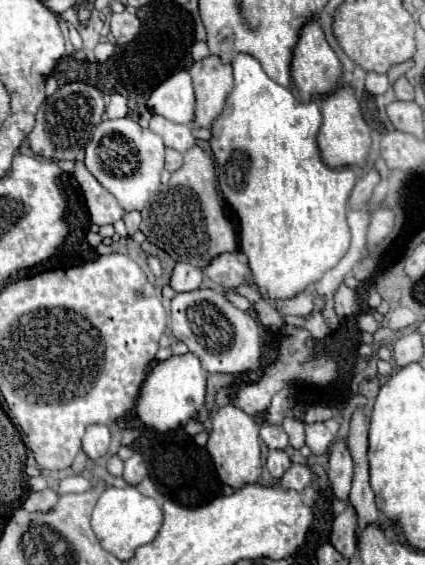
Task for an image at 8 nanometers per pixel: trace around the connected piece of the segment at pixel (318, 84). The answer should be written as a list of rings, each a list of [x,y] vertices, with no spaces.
[[[318,18],[308,20],[300,30],[298,42],[292,50],[290,74],[292,74],[292,84],[298,90],[302,100],[310,100],[314,96],[324,96],[342,84],[342,64],[340,64],[336,52],[330,48]]]

